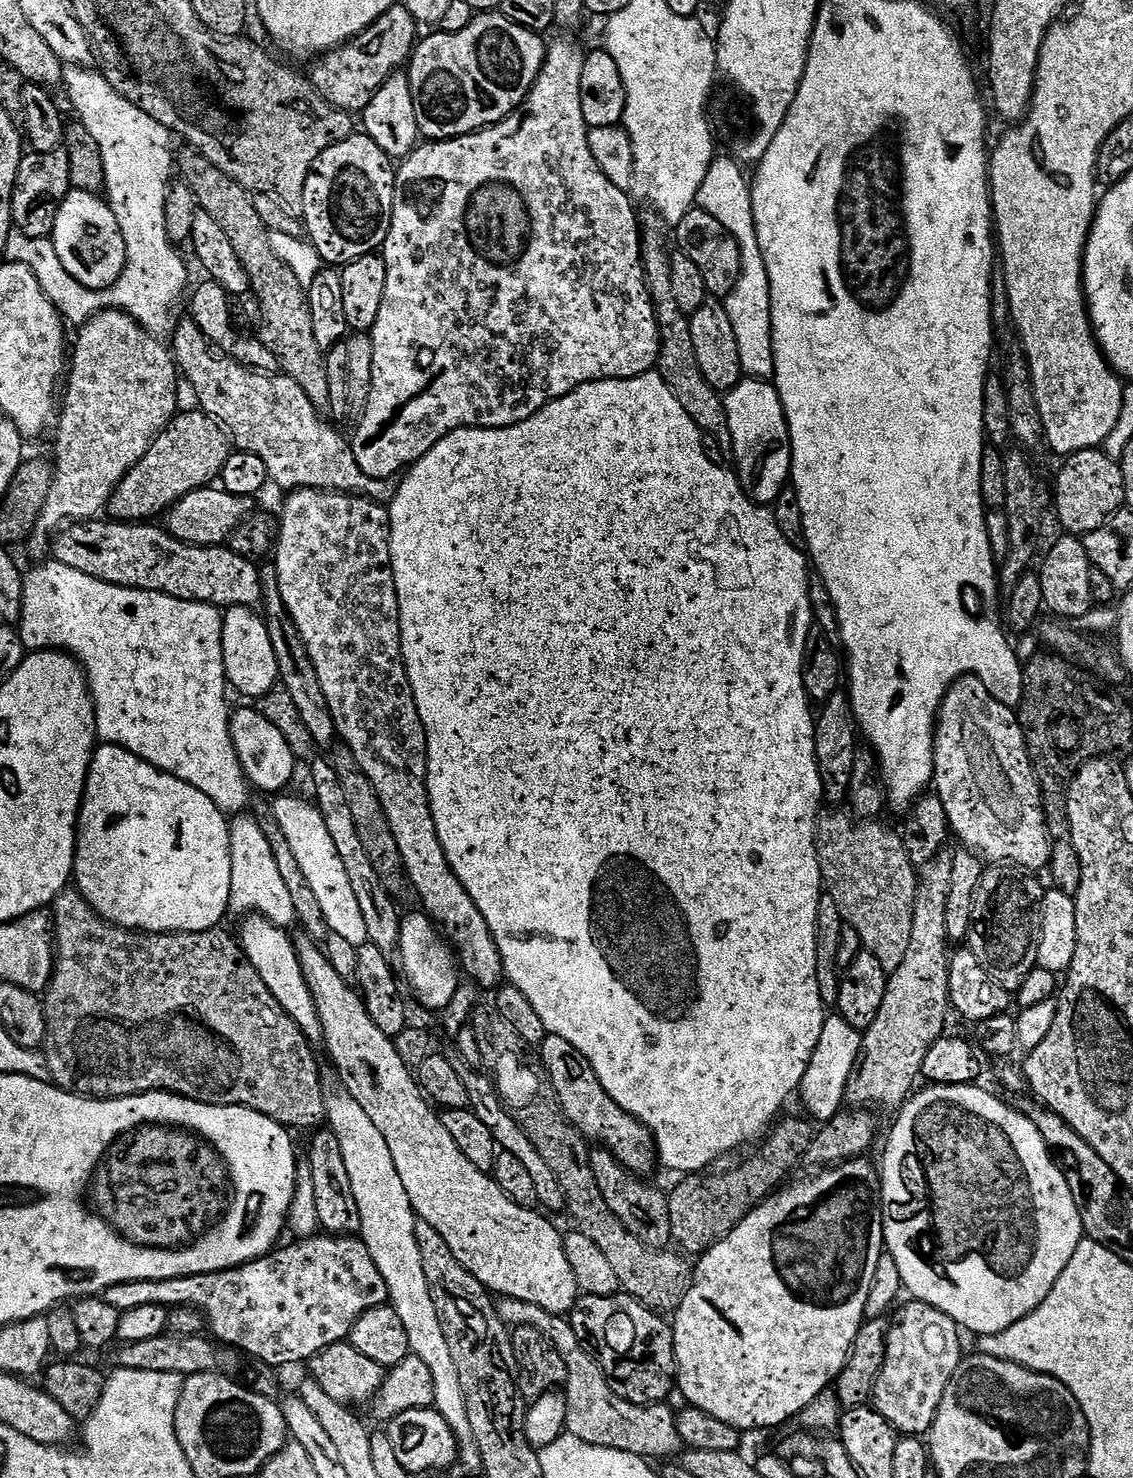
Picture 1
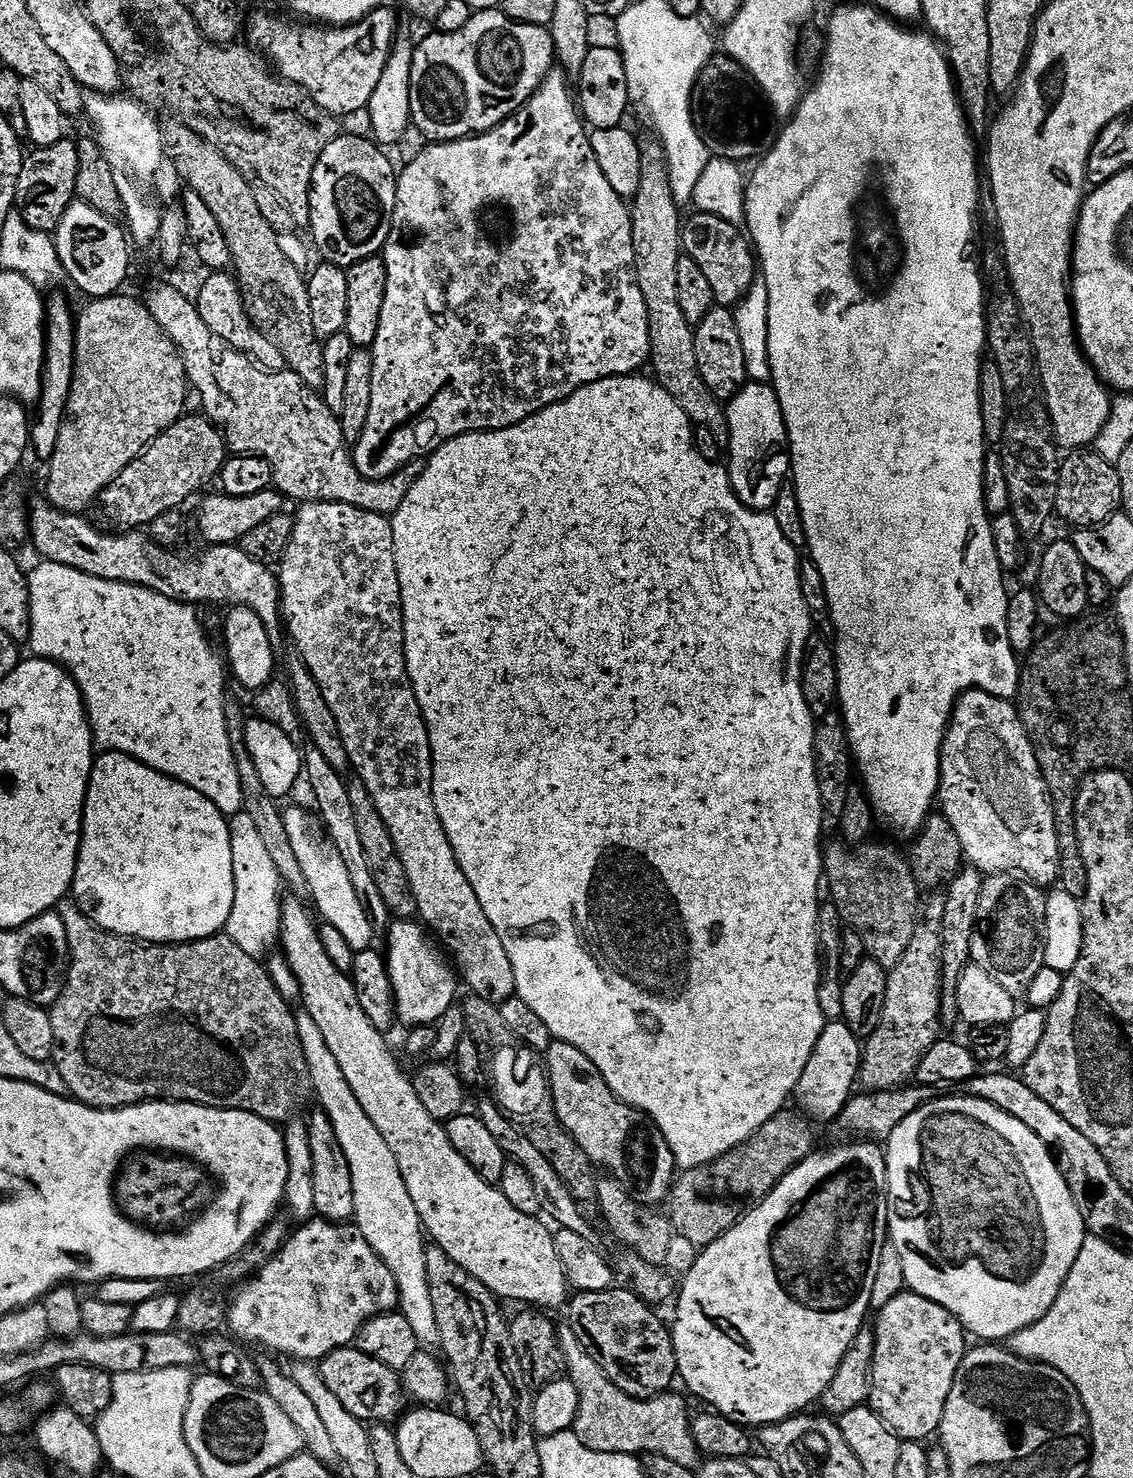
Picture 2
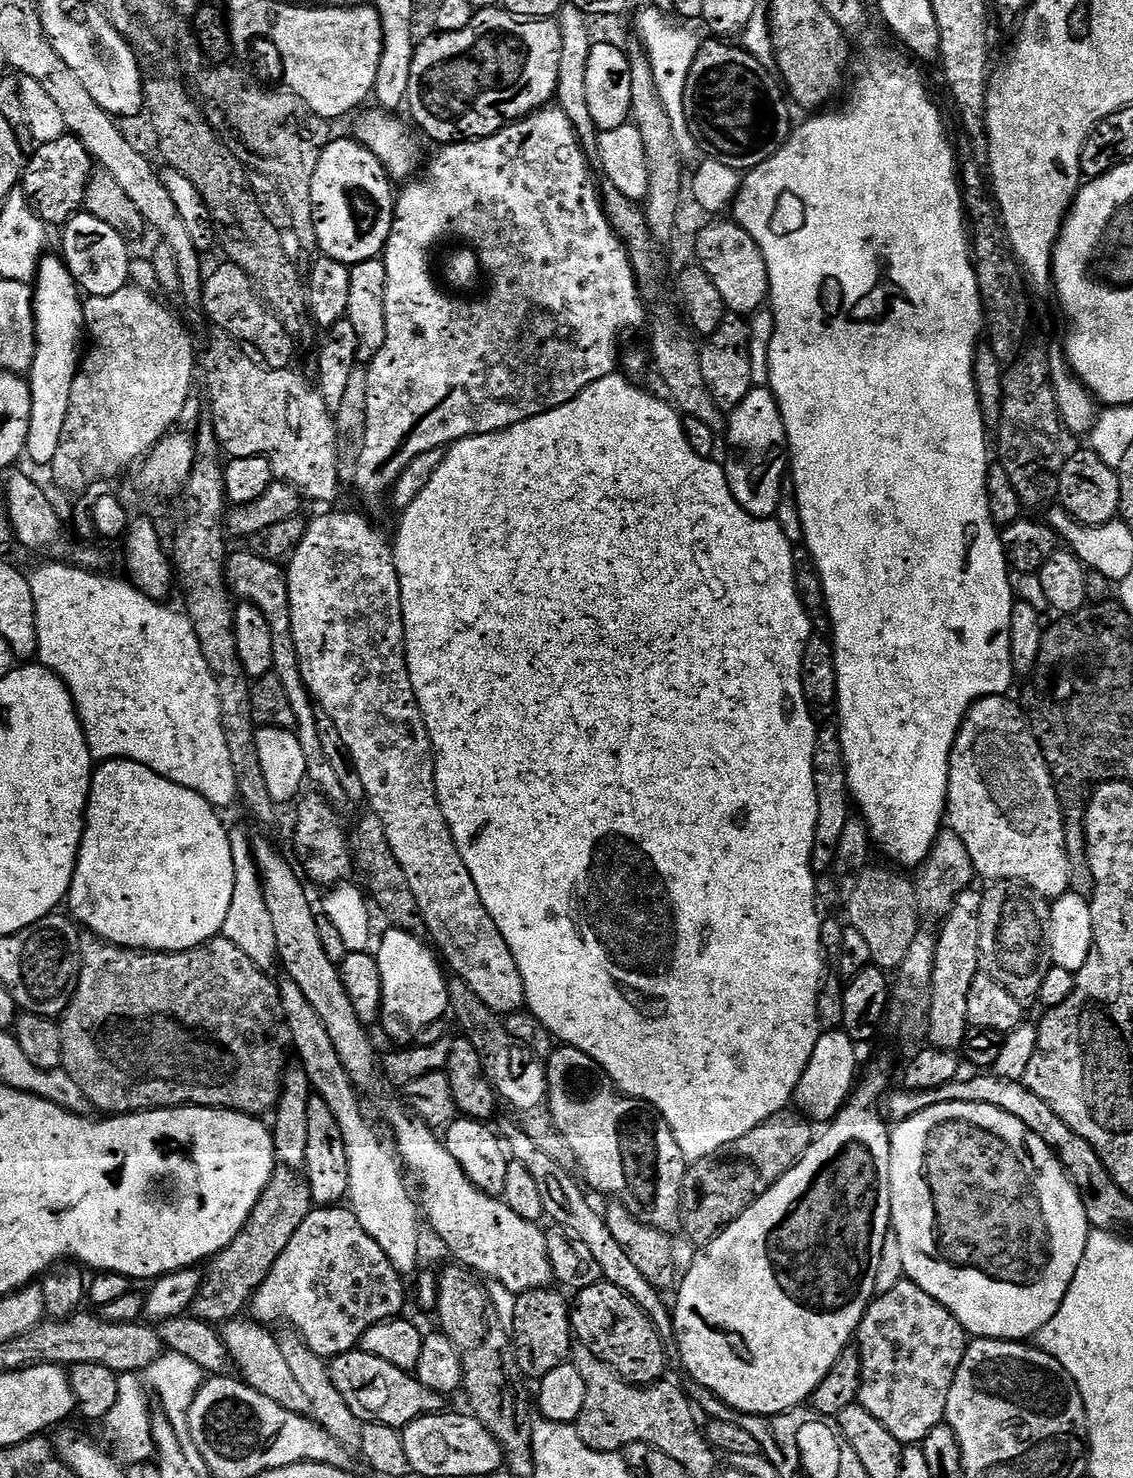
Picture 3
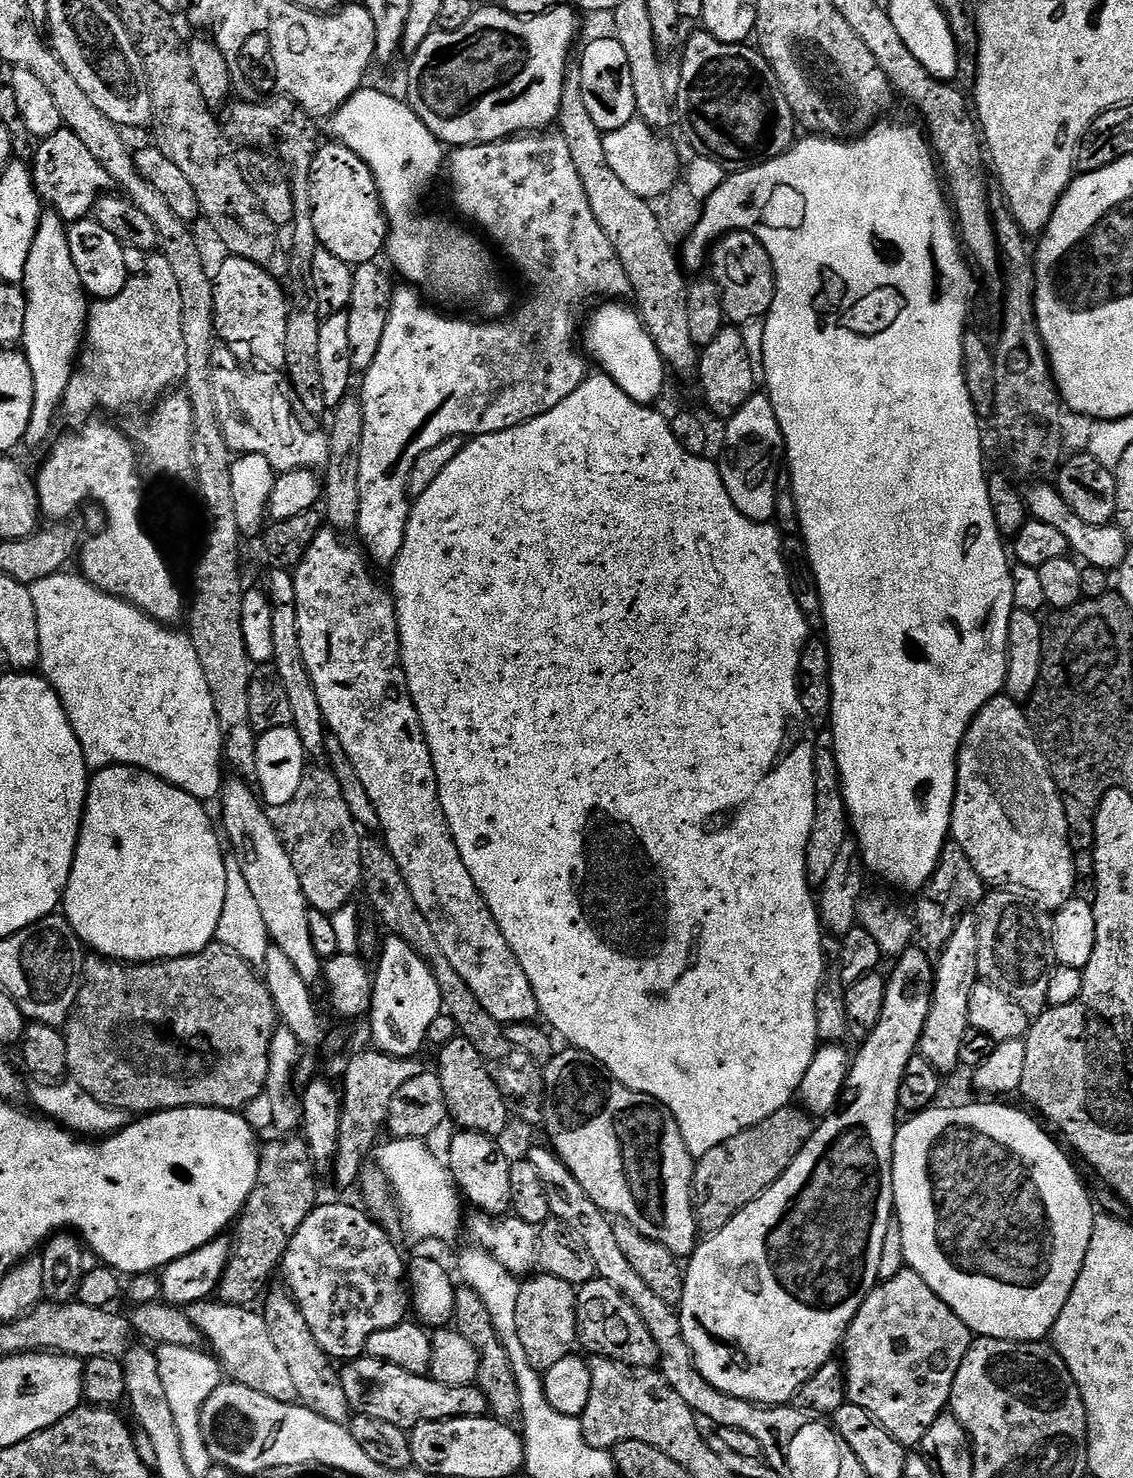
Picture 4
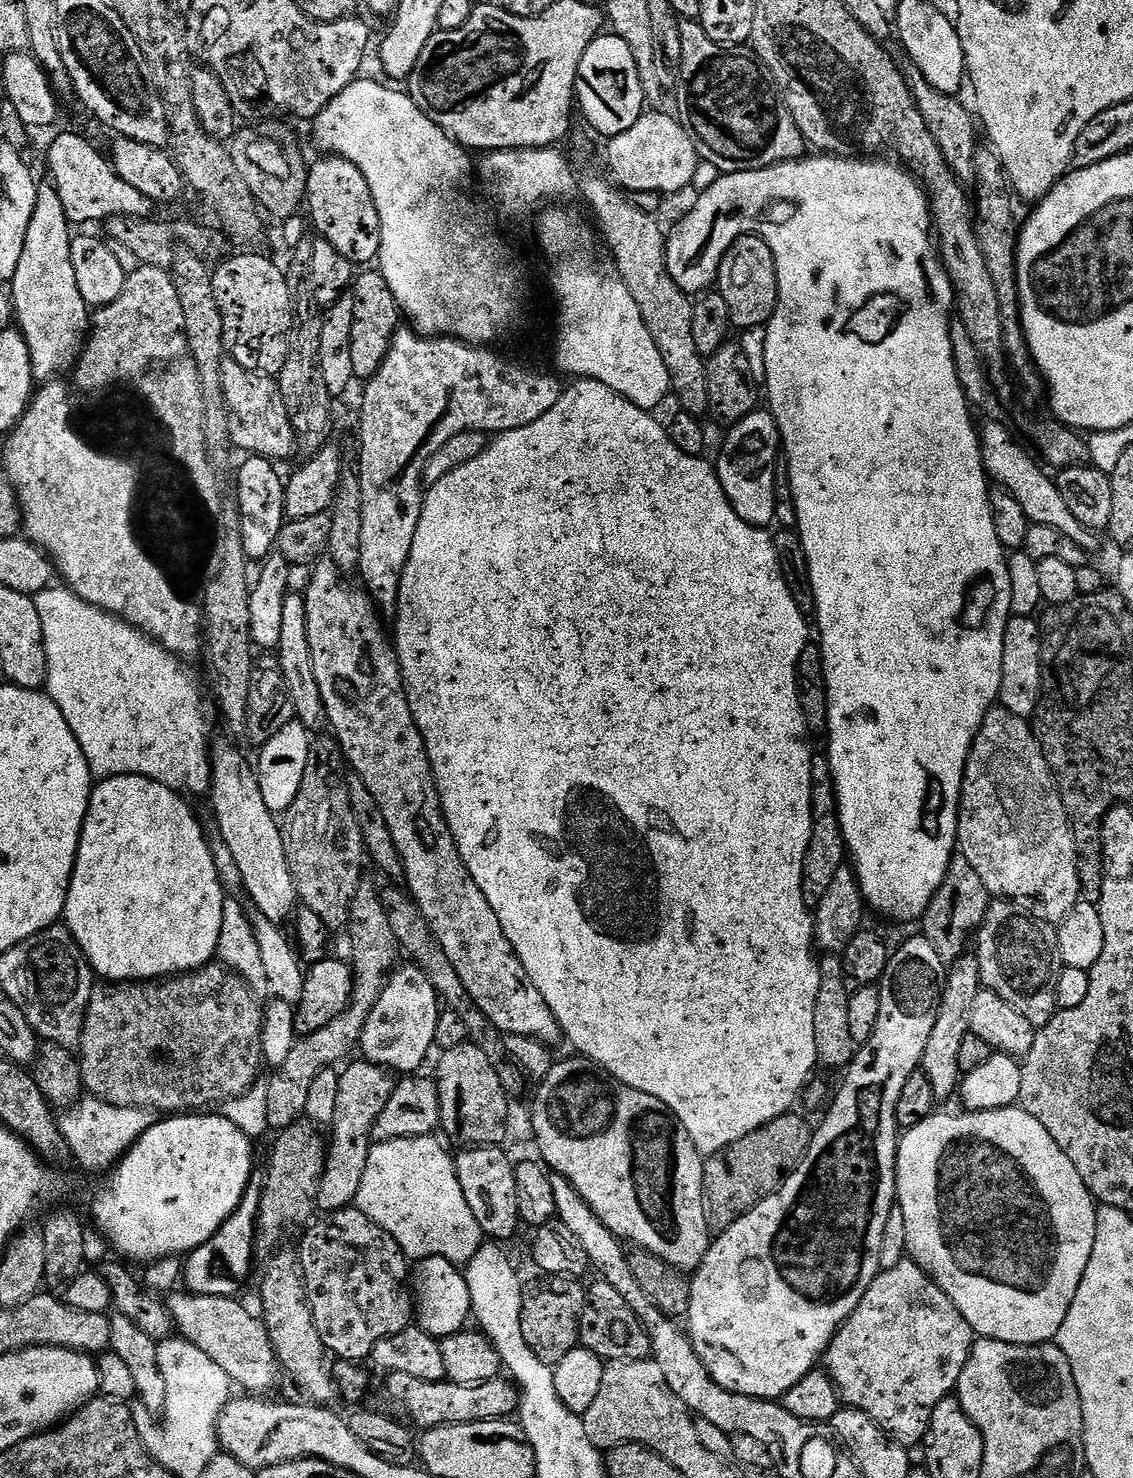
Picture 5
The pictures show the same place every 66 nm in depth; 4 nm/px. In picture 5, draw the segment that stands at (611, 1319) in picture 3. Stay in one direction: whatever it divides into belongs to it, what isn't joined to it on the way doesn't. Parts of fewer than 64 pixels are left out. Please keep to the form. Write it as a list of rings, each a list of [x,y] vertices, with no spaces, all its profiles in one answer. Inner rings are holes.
[[[597,1282],[593,1288],[587,1289],[584,1309],[580,1315],[580,1344],[589,1348],[594,1354],[598,1354],[600,1359],[605,1362],[609,1360],[646,1360],[652,1355],[650,1338],[646,1334],[642,1321],[636,1317],[634,1310],[630,1310],[630,1306],[626,1306],[626,1298],[622,1298],[622,1294],[618,1294],[618,1290],[614,1290],[614,1286],[603,1282]]]

